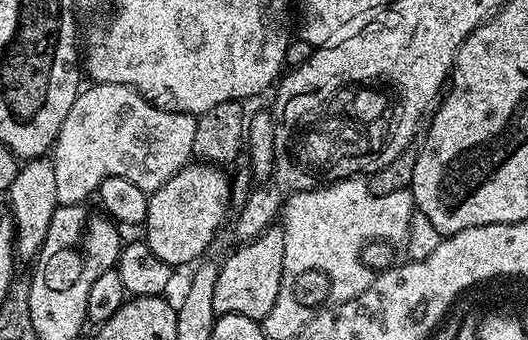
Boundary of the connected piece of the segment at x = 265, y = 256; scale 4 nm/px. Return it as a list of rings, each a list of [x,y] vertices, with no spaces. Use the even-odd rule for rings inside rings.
[[[275,224],[251,242],[241,243],[223,261],[216,278],[216,292],[212,292],[215,315],[235,314],[261,319],[272,312],[276,296],[284,284],[284,232]]]

